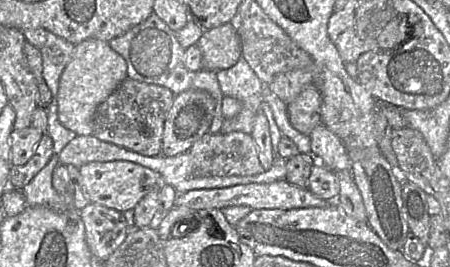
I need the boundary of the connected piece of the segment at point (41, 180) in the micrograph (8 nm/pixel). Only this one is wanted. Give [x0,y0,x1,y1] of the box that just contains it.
[21,155,75,210]

